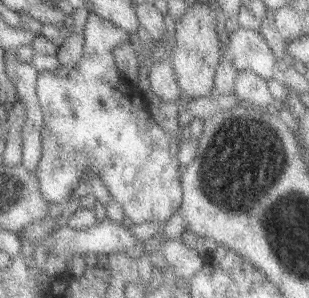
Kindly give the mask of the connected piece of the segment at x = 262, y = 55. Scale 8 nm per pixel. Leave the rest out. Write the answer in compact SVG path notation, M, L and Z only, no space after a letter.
M238 27L236 31L228 32L228 36L228 42L221 46L221 53L236 72L250 69L266 81L272 78L276 60L258 31Z

